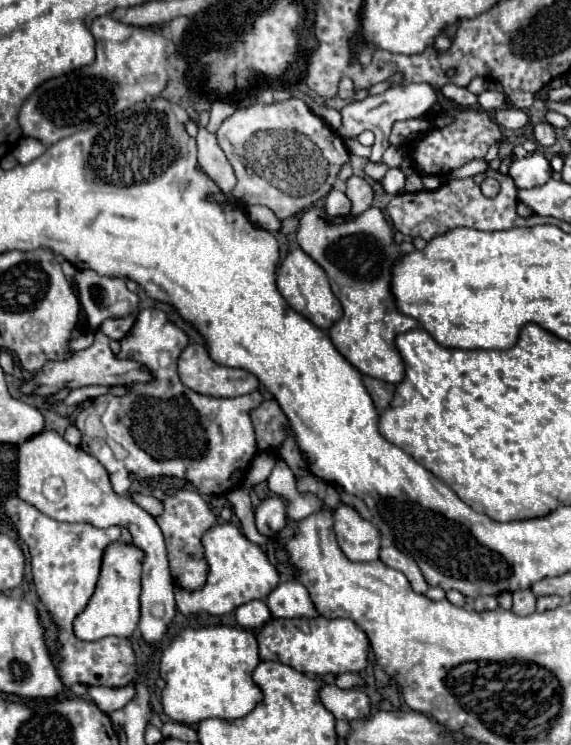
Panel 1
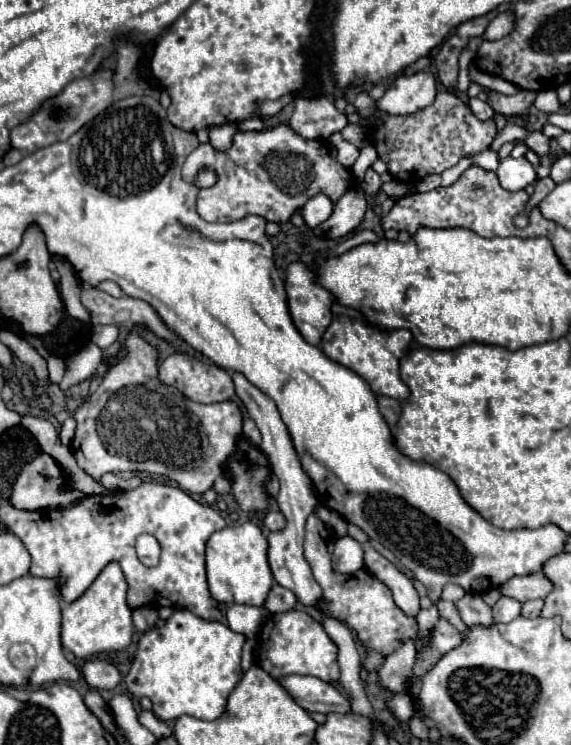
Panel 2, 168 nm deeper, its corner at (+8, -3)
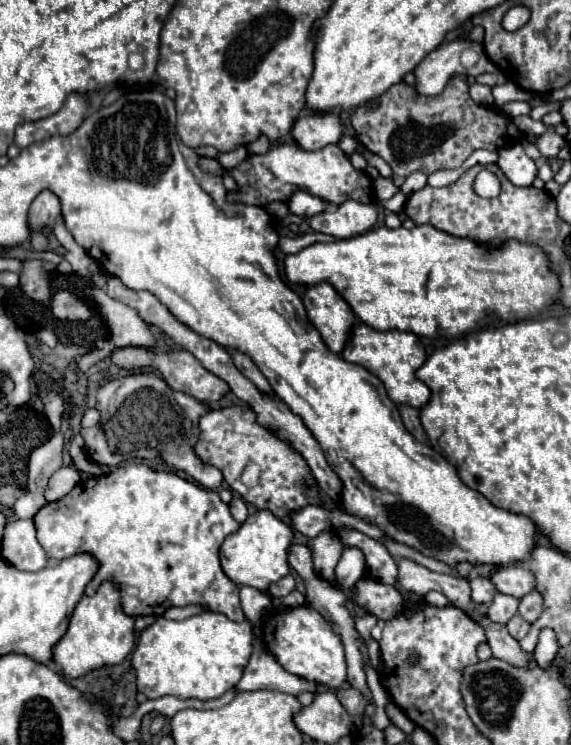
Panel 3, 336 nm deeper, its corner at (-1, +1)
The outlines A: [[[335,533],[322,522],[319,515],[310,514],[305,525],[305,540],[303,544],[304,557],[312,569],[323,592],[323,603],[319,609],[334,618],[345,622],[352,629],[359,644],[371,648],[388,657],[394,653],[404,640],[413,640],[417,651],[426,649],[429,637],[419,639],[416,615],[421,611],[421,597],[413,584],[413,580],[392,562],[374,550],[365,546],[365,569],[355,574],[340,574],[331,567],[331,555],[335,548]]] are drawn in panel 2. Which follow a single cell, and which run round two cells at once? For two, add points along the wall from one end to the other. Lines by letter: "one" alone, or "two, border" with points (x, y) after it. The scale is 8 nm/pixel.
A: two, border (364, 569), (386, 586), (391, 593), (392, 601), (403, 613), (414, 617)

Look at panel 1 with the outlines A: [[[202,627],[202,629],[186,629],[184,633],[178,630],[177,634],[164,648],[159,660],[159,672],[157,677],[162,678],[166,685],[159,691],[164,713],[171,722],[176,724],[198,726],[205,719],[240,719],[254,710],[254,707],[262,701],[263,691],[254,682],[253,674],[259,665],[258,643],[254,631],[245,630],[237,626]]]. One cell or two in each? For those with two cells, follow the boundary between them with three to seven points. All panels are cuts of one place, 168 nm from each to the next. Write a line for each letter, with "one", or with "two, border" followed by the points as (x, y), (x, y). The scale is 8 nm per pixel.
A: one

